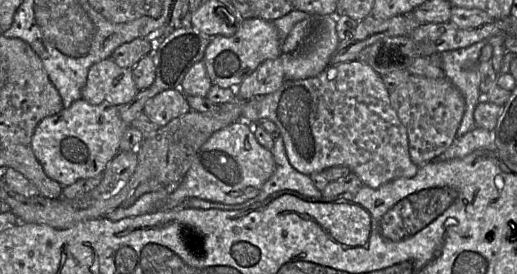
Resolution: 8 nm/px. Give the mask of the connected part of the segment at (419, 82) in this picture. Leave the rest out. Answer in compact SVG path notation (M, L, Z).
M410 75L401 85L389 92L389 100L407 131L409 155L418 167L437 160L457 138L457 130L465 112L465 99L445 77L431 79Z

